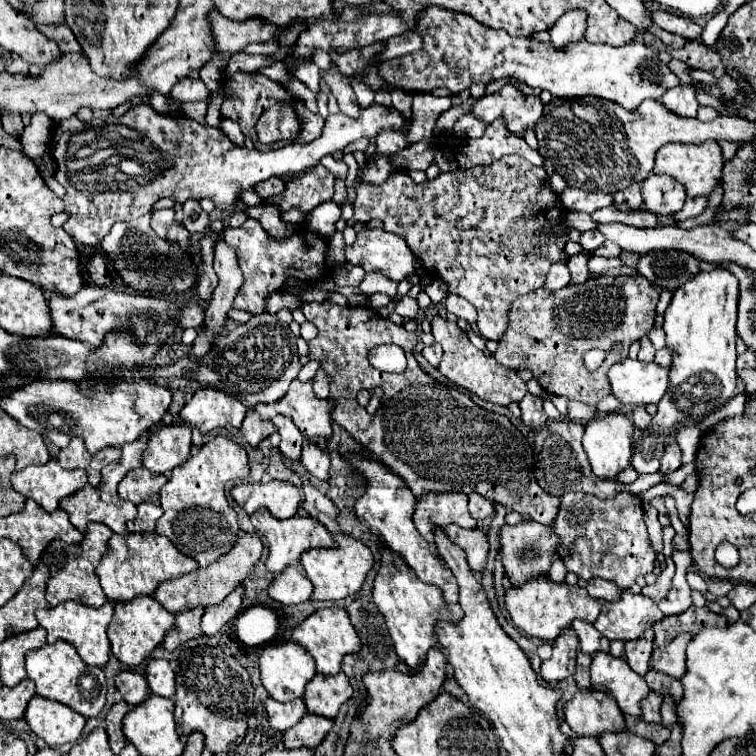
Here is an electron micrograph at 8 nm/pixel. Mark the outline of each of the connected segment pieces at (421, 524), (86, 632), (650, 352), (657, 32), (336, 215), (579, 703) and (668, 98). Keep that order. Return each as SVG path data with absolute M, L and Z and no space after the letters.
M426 492L414 504L412 516L420 534L432 542L432 528L458 524L462 528L476 528L478 522L468 512L468 496L462 492Z
M70 600L70 602L58 604L56 608L38 610L36 618L38 618L38 624L46 628L46 632L48 632L46 640L48 642L66 640L66 642L74 644L74 648L78 650L80 658L86 664L102 668L108 662L108 656L110 656L110 640L106 636L106 626L112 620L112 610L114 610L112 602L108 602L106 606L100 606L100 608L92 608L92 606L86 606L86 604Z
M646 334L646 336L640 338L638 360L642 360L642 362L650 362L650 360L654 360L654 356L656 356L656 350L654 350L654 346L652 346L652 342L650 342L650 338L648 338L648 334Z
M656 24L650 26L650 32L652 32L654 36L658 36L658 38L662 38L662 40L664 40L668 46L672 46L672 48L680 48L680 46L686 44L686 38L680 38L678 34L670 34L670 32L662 30L662 28L658 28Z
M332 200L316 206L308 214L308 230L322 236L324 240L330 240L334 236L334 224L340 220L340 206Z
M576 690L576 694L572 696L572 700L568 700L564 704L564 720L570 724L570 728L574 730L574 736L600 736L602 732L616 732L616 730L624 730L624 716L618 710L618 706L614 706L614 698L610 698L608 694L602 694L600 690Z
M676 86L664 92L664 96L660 98L660 102L668 108L674 110L680 116L696 116L698 110L698 100L696 100L696 88L694 86Z

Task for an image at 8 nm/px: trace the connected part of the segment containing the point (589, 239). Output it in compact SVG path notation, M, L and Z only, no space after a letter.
M592 230L592 232L584 232L584 234L580 236L580 246L582 246L586 252L592 252L592 250L596 250L604 240L606 240L606 238L604 238L602 234L598 234L596 230Z

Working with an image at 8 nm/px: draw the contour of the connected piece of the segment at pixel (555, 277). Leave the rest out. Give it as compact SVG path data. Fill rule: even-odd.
M554 262L554 266L548 272L548 278L546 278L544 288L546 290L560 290L560 288L564 288L568 284L570 284L568 262Z

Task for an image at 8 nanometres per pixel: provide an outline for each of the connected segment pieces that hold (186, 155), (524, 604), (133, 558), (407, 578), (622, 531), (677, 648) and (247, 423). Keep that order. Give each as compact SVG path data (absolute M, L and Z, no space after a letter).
M138 104L132 106L126 114L120 118L110 116L106 120L94 118L92 122L80 122L76 116L58 122L52 132L50 140L50 152L56 164L54 178L60 180L60 184L66 188L66 196L62 198L64 202L64 212L70 216L64 222L64 230L78 240L80 244L86 246L98 246L100 240L110 232L114 222L126 222L126 220L136 220L144 214L148 214L150 206L160 200L160 198L172 198L174 202L184 204L188 198L200 200L200 198L210 198L218 210L226 210L234 204L234 200L240 198L244 190L254 188L258 182L264 182L266 178L272 176L296 176L302 170L314 166L320 162L320 158L342 152L346 150L348 144L360 140L360 138L376 138L380 130L402 130L410 126L412 118L406 118L402 112L398 112L394 106L382 106L382 104L370 104L366 108L360 108L360 114L356 118L350 118L342 112L330 114L326 118L322 136L316 138L314 142L308 144L298 144L290 142L284 148L278 150L268 150L260 152L256 148L240 148L230 138L220 130L212 128L208 124L200 124L196 120L190 120L186 116L172 116L172 114L160 114L152 110L148 104Z
M542 574L538 578L528 578L520 586L510 584L504 594L504 604L508 614L512 616L512 622L522 628L528 636L536 636L542 640L552 642L562 628L568 628L572 620L580 618L586 622L594 622L600 614L600 608L604 606L604 600L592 598L586 588L580 588L578 584L556 584L550 580L548 574Z
M126 532L126 534L112 534L108 542L108 552L102 556L102 562L96 568L100 584L106 596L112 602L132 600L140 594L154 594L156 586L168 578L188 574L198 568L194 558L182 554L166 536L156 532Z
M382 546L380 552L382 552L382 558L380 558L380 568L376 572L376 578L374 578L372 596L374 596L378 612L386 620L386 626L388 626L388 632L394 642L398 658L404 660L404 664L410 670L416 670L424 662L428 648L436 644L434 622L460 620L462 608L460 608L460 604L446 602L446 598L438 586L422 582L414 574L414 570L402 560L402 556L398 552L390 550L388 546Z
M572 492L564 494L558 516L554 518L552 530L558 536L558 542L560 542L558 556L564 560L566 570L574 572L578 578L584 578L584 580L590 580L596 576L604 578L604 580L612 580L612 582L616 582L616 586L620 590L630 588L638 576L646 576L648 572L652 572L656 552L652 550L652 546L648 542L642 514L644 514L642 500L632 492L620 492L614 498L606 498L606 500L600 500L592 494L572 494Z
M690 632L678 634L666 646L656 646L652 650L652 666L674 678L680 678L686 670L686 644L690 642Z
M248 410L246 418L244 418L244 424L240 428L244 440L250 444L250 446L258 446L260 440L268 438L272 432L276 430L276 426L270 422L270 420L262 420L258 412L254 410Z

